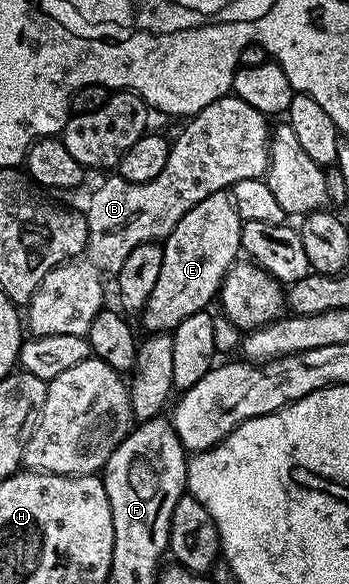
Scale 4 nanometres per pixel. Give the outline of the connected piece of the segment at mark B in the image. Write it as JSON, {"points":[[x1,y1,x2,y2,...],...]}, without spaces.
{"points":[[233,94,221,96,216,102,204,106,204,110,200,110,195,116,191,116,185,121,186,129,178,137,173,137,170,153,168,154,168,166,164,166,164,170,160,170,160,174,156,174,156,178,152,178,152,182,133,184,117,174,111,175,111,180,104,181,91,194,90,205,84,208,86,225,88,226,88,242,86,243,85,252,75,259,66,261,64,264,56,265,51,272,44,274,44,278,40,282,40,286,36,286,36,290,32,294,29,304,25,305,24,324,28,329,29,335,51,336,52,334,76,334,77,336,86,336,89,333,92,318,96,318,96,314,102,311,104,307,104,301,102,299,106,296,106,272,117,274,120,266,124,266,124,258,128,258,128,254,132,254,132,250,136,250,136,246,165,241,168,233,176,226,176,222,180,222,180,218,184,218,184,214,188,214,188,210,192,210,192,206,196,206,196,202,208,198,208,194,216,194,217,192,229,189,236,182,244,182,248,178,263,179,266,174,266,167,270,165,270,133,272,131,271,125,266,125,266,122,268,122,268,116,266,114,254,109,248,102,242,101,240,97]]}

